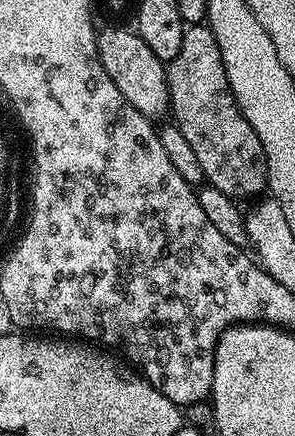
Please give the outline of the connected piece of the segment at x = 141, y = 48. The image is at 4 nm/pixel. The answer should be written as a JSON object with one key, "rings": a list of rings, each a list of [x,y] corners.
{"rings":[[[110,25],[107,29],[99,28],[98,58],[104,63],[112,83],[120,87],[120,95],[140,111],[140,115],[157,119],[170,113],[170,92],[166,86],[166,65],[152,55],[152,50],[133,28],[125,29],[122,25]]]}

